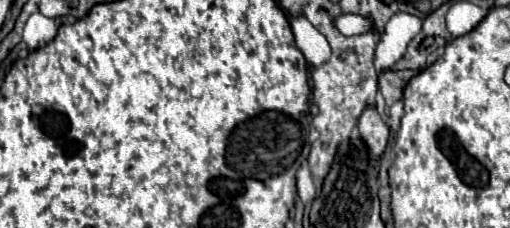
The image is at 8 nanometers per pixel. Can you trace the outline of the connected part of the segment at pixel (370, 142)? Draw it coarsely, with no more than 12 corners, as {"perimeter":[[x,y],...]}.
{"perimeter":[[368,105],[358,129],[372,159],[380,159],[390,129]]}

